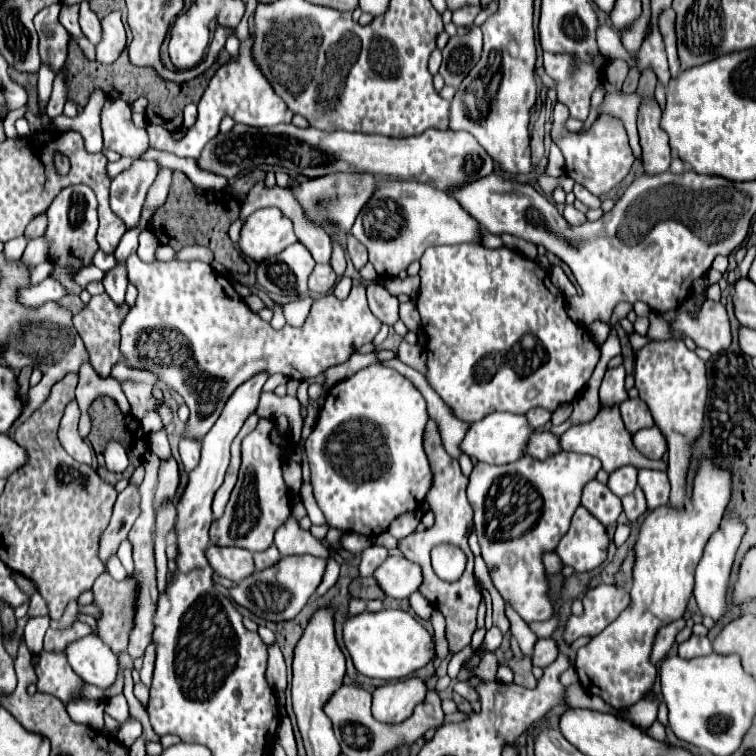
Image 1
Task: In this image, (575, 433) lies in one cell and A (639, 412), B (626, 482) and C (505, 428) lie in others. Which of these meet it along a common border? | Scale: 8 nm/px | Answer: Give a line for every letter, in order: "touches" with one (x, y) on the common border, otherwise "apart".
A: touches (622, 422)
B: touches (624, 465)
C: apart

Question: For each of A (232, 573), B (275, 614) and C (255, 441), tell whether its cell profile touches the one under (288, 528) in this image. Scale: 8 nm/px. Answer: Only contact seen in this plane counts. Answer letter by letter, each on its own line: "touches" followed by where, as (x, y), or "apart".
A: apart
B: touches (305, 553)
C: touches (278, 527)

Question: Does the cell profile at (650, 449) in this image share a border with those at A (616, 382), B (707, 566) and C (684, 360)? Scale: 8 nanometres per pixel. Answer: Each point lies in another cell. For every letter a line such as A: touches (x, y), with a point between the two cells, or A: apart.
A: apart
B: apart
C: touches (663, 436)

